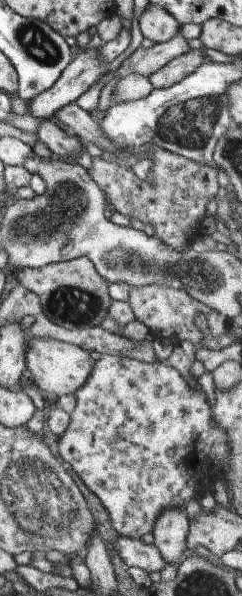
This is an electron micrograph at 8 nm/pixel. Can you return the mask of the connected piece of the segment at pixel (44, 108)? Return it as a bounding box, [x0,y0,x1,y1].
[26,48,108,119]

